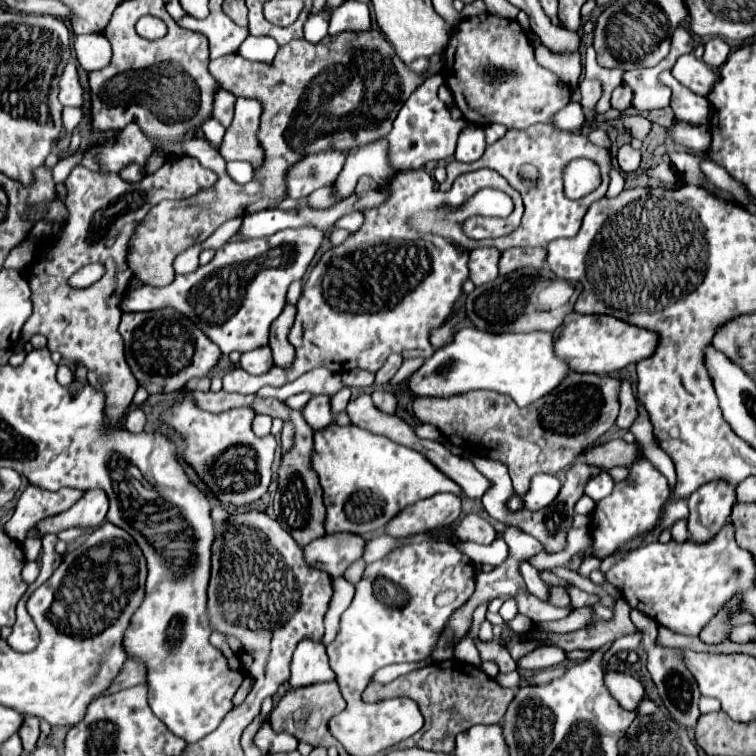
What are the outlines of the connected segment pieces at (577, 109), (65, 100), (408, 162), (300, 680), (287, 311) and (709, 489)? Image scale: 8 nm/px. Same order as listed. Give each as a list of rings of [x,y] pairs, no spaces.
[[[573,101],[553,117],[553,123],[565,131],[579,131],[583,121],[585,121],[585,115],[583,115],[581,103],[573,103]]]
[[[69,59],[63,75],[59,79],[59,101],[63,105],[71,105],[71,107],[81,107],[83,105],[83,89],[79,85],[79,77],[77,77],[77,61]]]
[[[431,75],[425,79],[425,83],[405,101],[401,107],[393,131],[385,137],[389,143],[389,165],[395,171],[407,171],[407,169],[419,169],[429,161],[440,161],[451,157],[455,153],[455,143],[459,133],[465,129],[465,119],[451,119],[449,109],[445,103],[437,97],[437,89],[443,85],[441,75]]]
[[[303,639],[299,641],[293,663],[291,663],[291,687],[303,687],[303,685],[313,685],[313,683],[323,683],[323,681],[333,681],[335,673],[331,673],[323,643]]]
[[[285,303],[281,315],[269,327],[269,347],[273,351],[275,365],[291,365],[293,349],[287,341],[287,333],[295,321],[295,305]]]
[[[709,481],[689,495],[689,533],[693,541],[711,539],[731,515],[735,505],[735,487],[729,481]]]

